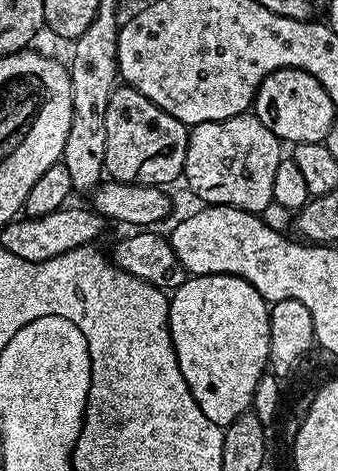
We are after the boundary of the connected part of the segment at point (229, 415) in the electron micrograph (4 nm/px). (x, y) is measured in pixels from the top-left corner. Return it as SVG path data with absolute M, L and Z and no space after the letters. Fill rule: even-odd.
M227 274L189 276L188 280L171 292L169 302L169 333L175 346L179 370L183 370L183 378L195 398L195 402L199 402L199 410L203 410L203 414L207 414L207 418L211 418L211 422L215 422L222 430L231 422L235 422L235 418L239 418L244 412L250 411L253 403L253 395L259 386L259 378L266 375L267 369L269 368L269 347L271 346L269 309L270 305L259 294L259 290L255 290L255 286L251 286L251 282L247 282L238 276L228 276Z

